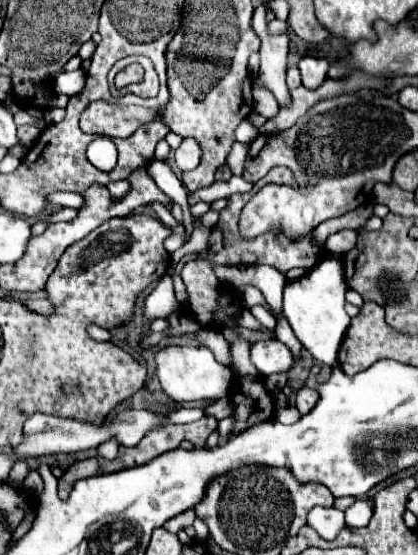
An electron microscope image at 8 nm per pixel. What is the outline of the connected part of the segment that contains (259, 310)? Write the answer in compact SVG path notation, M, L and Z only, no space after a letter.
M255 305L251 309L251 313L255 315L255 319L265 327L265 329L275 329L275 317L269 313L269 309L265 309L263 305Z

